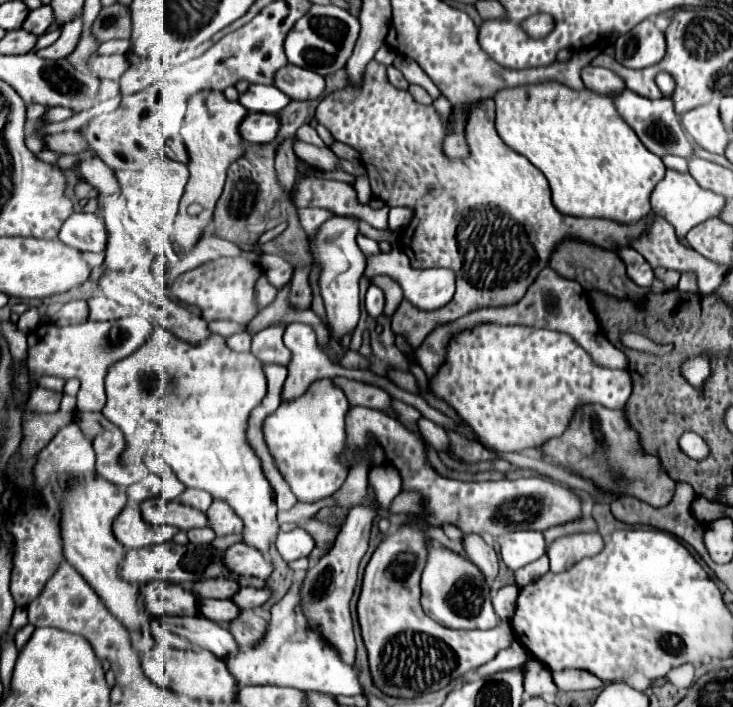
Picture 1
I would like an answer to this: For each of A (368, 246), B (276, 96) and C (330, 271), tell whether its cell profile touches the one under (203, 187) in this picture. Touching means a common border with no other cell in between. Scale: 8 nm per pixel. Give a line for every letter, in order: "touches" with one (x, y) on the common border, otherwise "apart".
A: apart
B: touches (243, 105)
C: apart

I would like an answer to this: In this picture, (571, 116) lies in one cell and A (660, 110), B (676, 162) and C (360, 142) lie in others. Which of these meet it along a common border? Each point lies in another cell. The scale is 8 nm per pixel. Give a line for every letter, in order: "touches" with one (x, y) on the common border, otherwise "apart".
A: touches (632, 129)
B: touches (663, 163)
C: touches (548, 181)

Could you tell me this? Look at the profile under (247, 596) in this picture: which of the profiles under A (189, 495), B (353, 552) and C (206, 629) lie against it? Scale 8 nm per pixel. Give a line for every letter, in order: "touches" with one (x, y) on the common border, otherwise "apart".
A: apart
B: apart
C: apart

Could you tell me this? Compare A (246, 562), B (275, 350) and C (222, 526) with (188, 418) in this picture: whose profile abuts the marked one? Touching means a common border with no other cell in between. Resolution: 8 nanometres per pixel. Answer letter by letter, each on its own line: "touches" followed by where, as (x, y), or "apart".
A: touches (254, 547)
B: touches (256, 357)
C: touches (233, 511)

